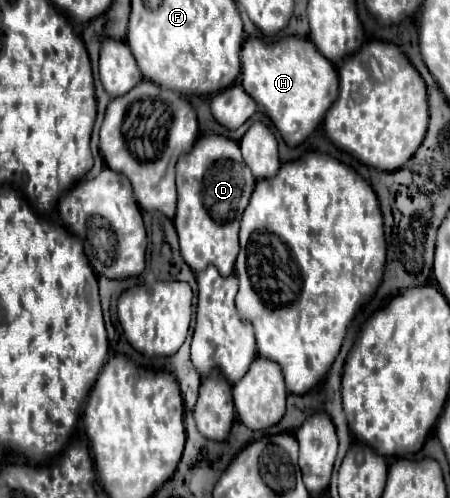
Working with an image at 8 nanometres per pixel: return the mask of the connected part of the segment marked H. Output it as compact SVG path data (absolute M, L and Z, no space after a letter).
M289 36L275 44L249 38L241 50L241 86L269 114L283 140L289 146L297 146L319 126L335 102L339 78L335 66L311 46L309 38Z

